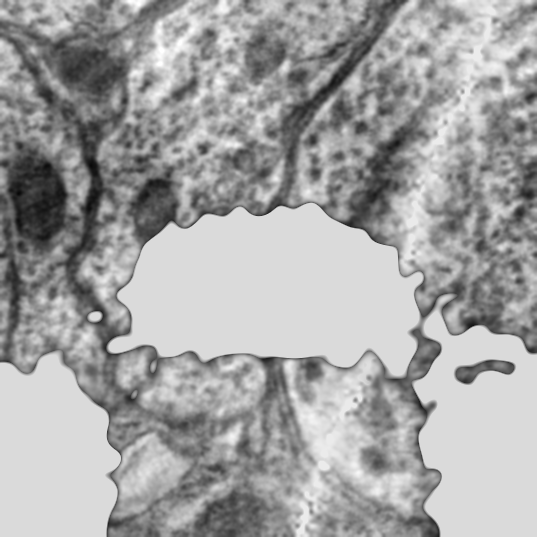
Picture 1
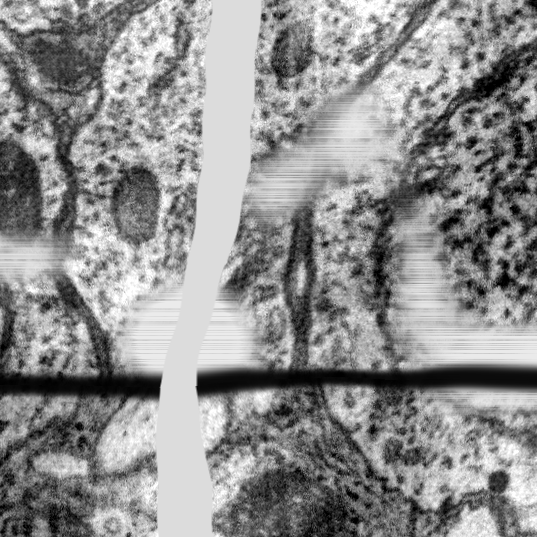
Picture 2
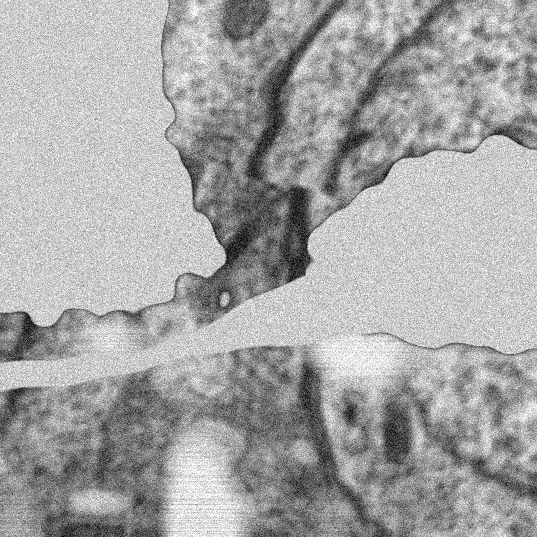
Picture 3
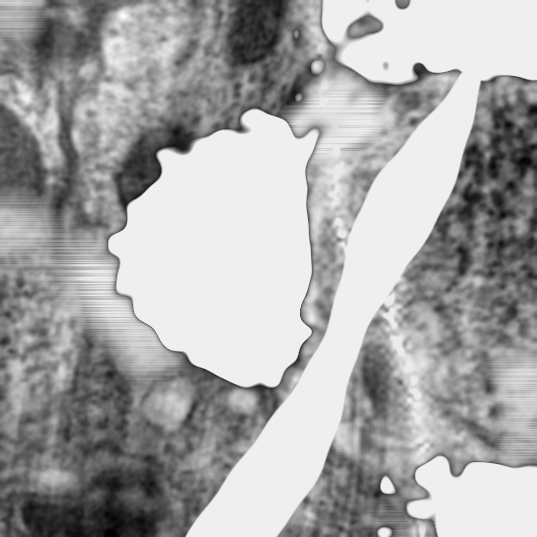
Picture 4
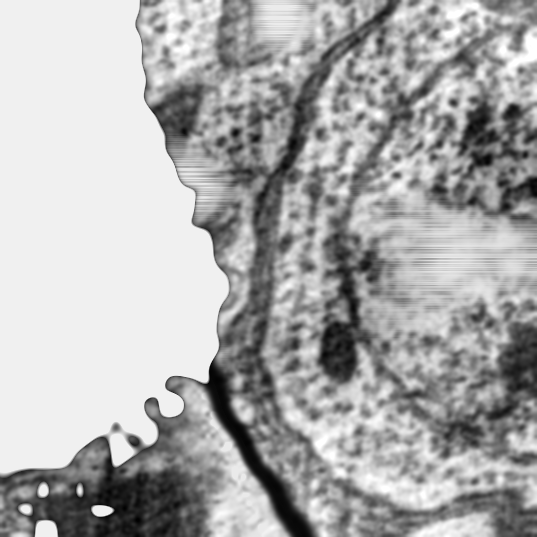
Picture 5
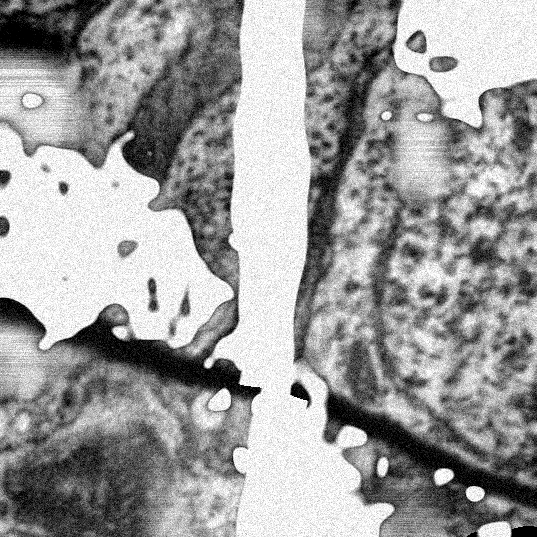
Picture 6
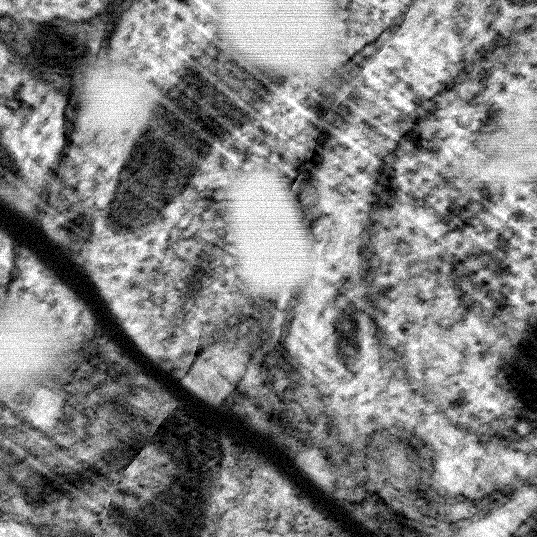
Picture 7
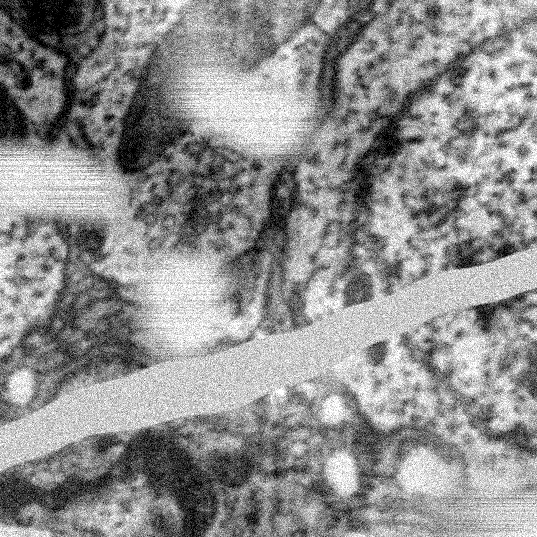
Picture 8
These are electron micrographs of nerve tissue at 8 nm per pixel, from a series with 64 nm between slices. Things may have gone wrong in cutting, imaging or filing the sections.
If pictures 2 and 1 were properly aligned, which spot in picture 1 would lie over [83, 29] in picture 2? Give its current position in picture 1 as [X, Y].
[107, 30]

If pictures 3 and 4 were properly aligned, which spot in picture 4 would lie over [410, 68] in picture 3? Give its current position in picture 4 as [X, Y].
[424, 91]

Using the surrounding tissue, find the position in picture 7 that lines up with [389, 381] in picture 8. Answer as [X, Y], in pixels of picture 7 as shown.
[362, 373]

